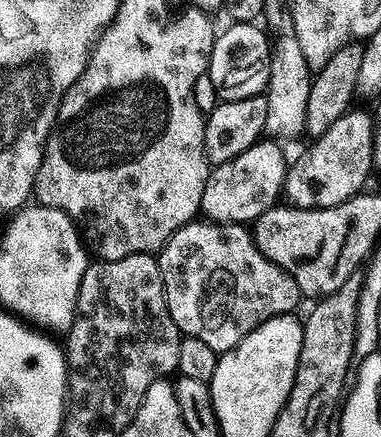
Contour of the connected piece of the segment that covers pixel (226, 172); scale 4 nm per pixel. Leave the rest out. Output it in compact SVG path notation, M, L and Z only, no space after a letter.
M261 139L250 150L242 150L238 158L230 162L215 165L209 171L208 181L202 190L200 212L209 221L218 224L251 225L266 210L281 199L284 191L284 175L290 167L289 161L284 161L284 152L275 139Z

